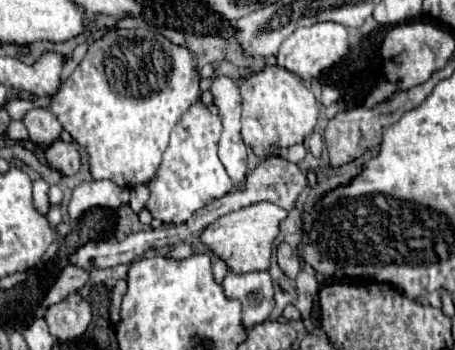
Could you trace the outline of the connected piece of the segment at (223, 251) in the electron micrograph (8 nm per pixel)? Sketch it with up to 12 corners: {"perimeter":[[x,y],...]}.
{"perimeter":[[254,203],[210,223],[200,241],[228,271],[270,267],[286,211]]}

